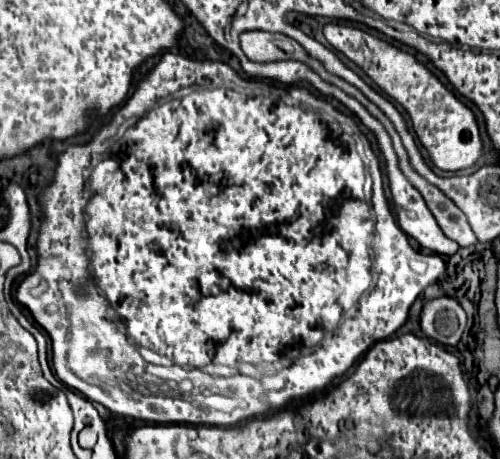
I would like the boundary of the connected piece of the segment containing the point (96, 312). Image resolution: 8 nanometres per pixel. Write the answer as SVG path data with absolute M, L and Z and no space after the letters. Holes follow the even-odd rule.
M166 53L162 55L160 63L142 79L142 83L138 83L138 89L134 91L134 95L126 101L124 107L120 107L120 113L116 113L110 121L110 125L106 125L104 129L100 129L98 135L94 135L92 140L86 145L74 145L70 147L70 151L62 153L58 157L58 167L56 167L56 215L50 215L50 205L48 205L48 197L42 199L42 207L44 207L44 223L40 227L40 237L38 237L38 265L36 269L26 275L26 279L20 283L18 291L16 291L16 299L18 303L22 303L34 317L34 321L46 329L48 337L51 341L52 347L52 361L54 361L54 369L56 369L56 375L60 377L60 381L76 391L80 391L86 399L90 401L98 401L102 403L106 409L110 409L112 413L118 413L118 415L126 415L126 417L134 417L134 420L150 421L152 423L175 423L175 424L190 424L190 425L214 425L214 427L230 427L230 425L240 425L240 423L246 423L250 419L256 419L256 417L268 417L268 413L274 413L278 409L284 409L284 405L292 403L294 399L304 399L308 395L320 395L324 389L330 387L332 379L336 377L342 377L358 357L362 357L374 343L378 341L384 341L388 339L396 329L400 329L408 317L408 311L410 311L410 305L416 301L416 297L428 287L428 283L434 283L440 279L440 275L445 275L446 265L444 261L438 257L438 255L426 255L426 253L420 253L416 249L412 249L406 233L398 227L392 211L390 211L390 205L388 205L388 199L384 195L384 187L382 187L382 173L380 173L380 163L378 163L378 157L376 153L370 149L370 143L368 143L367 137L360 132L356 118L349 113L340 113L328 99L321 96L314 96L308 93L306 89L302 87L294 87L294 91L290 91L290 95L294 97L294 103L304 103L304 107L294 107L294 105L286 105L282 99L280 99L280 93L270 93L270 91L280 91L278 87L274 85L266 85L262 81L246 81L242 79L246 85L238 85L236 89L228 89L224 85L208 85L204 81L212 81L212 79L220 79L220 77L228 77L230 81L240 81L242 77L238 77L228 65L224 63L212 63L212 61L190 61L188 57L182 57L182 55L174 55L174 53ZM182 87L190 87L192 91L188 95L184 95L182 99L170 99L172 93L178 93ZM126 119L136 119L136 123L126 131L124 139L120 141L120 147L116 149L116 153L112 153L112 149L109 146L108 139L116 135L116 129L118 129L118 121L126 121ZM88 203L86 207L86 227L88 227L88 235L86 235L86 229L84 229L84 205ZM90 261L92 261L93 271L95 277L92 280L90 275ZM108 303L110 307L116 311L116 319L118 319L118 327L116 329L116 323L112 323L112 317L108 317Z

